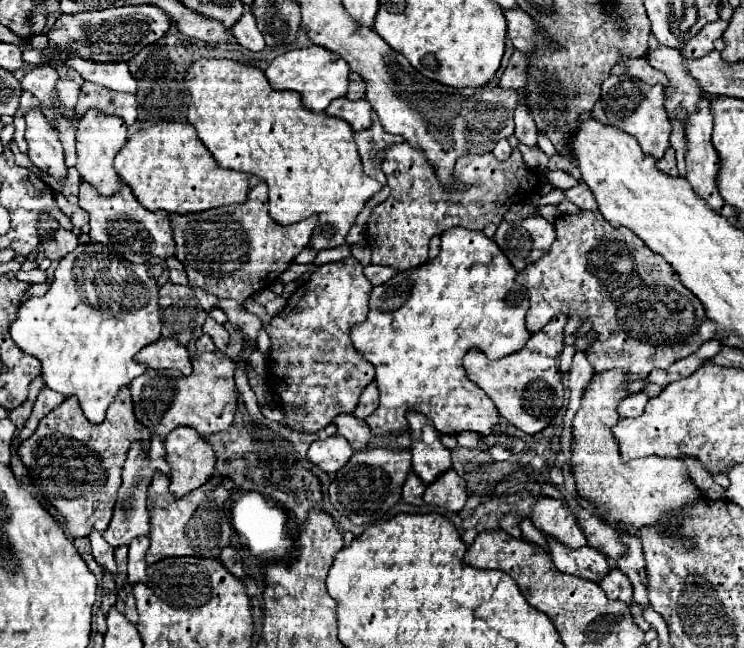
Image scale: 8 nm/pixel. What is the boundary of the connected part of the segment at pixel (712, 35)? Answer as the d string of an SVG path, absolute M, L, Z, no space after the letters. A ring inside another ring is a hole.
M715 20L711 24L705 24L697 36L693 36L691 40L687 40L681 48L683 56L687 60L695 60L695 58L701 58L705 56L707 52L713 50L713 42L715 38L719 38L723 34L723 30L727 28L727 22L725 20Z

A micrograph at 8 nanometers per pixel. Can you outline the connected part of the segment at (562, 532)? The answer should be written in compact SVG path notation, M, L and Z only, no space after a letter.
M541 498L531 512L531 520L535 528L553 536L555 540L561 540L569 548L581 548L583 544L587 544L587 538L579 528L577 518L569 510L569 506L557 498Z

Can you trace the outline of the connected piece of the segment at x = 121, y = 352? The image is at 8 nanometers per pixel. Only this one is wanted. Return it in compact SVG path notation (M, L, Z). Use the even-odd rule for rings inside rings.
M97 242L79 244L69 252L59 262L47 294L25 300L17 312L17 320L11 324L11 338L15 344L41 360L45 384L67 398L77 396L83 414L93 424L99 424L105 418L105 412L119 388L131 384L133 378L147 370L145 364L135 360L135 354L143 346L159 340L159 336L161 318L157 304L157 280L149 274L149 264L131 264L117 252L109 252L105 244Z

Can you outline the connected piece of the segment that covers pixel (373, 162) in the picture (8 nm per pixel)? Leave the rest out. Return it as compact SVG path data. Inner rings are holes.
M373 112L373 124L367 130L355 132L355 144L359 148L359 156L363 162L363 170L365 174L369 174L371 178L379 180L381 184L385 184L385 174L381 172L381 156L379 152L383 152L387 146L403 142L403 136L395 136L395 134L387 134L379 122L379 116Z

